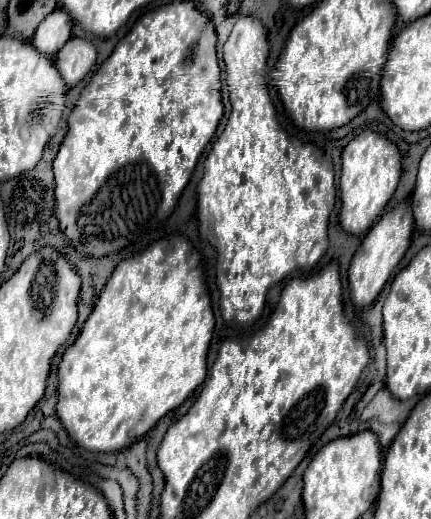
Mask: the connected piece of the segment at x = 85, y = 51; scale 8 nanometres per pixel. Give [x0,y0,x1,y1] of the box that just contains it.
[55,38,97,86]

